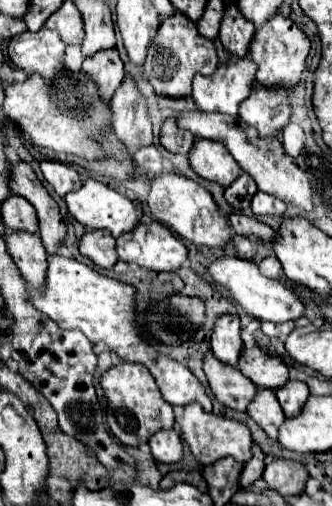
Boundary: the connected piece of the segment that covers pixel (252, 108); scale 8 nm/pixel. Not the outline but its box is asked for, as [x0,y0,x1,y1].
[238,87,290,135]

